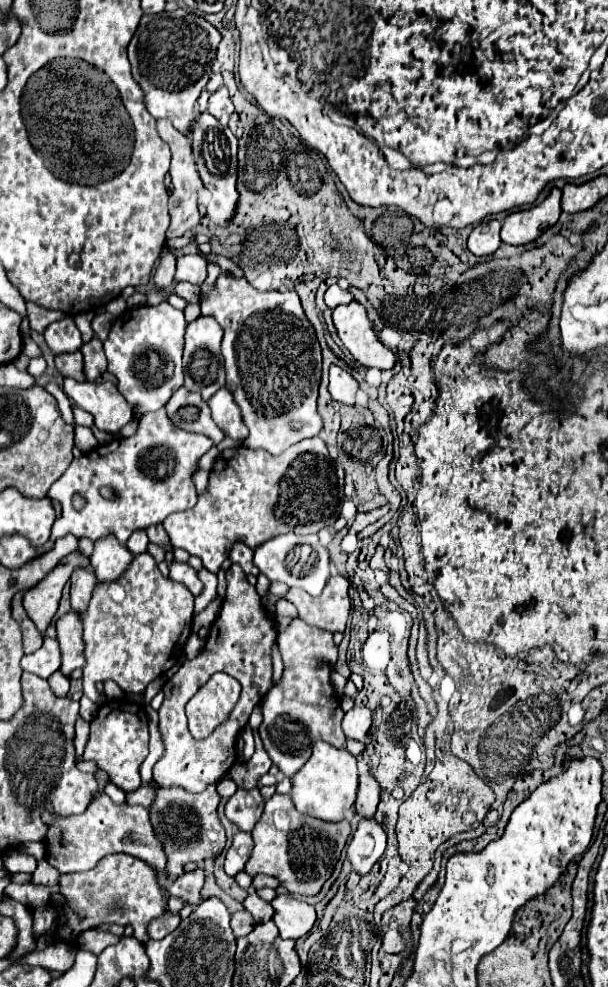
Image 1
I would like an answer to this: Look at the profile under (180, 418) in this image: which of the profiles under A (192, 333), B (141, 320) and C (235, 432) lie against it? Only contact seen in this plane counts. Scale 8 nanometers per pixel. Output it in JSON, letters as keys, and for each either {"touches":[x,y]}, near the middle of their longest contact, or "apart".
{"A":{"touches":[196,392]},"B":{"touches":[172,395]},"C":{"touches":[211,416]}}

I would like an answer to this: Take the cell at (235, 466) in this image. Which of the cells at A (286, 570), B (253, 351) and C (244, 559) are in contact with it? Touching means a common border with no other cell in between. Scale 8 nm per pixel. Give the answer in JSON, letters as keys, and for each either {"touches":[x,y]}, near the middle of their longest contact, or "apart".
{"A":{"touches":[293,533]},"B":{"touches":[282,451]},"C":{"touches":[240,542]}}

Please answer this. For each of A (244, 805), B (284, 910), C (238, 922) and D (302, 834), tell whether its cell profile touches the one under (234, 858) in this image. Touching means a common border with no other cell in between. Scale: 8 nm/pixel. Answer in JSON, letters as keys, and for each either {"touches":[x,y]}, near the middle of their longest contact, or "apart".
{"A":{"touches":[243,831]},"B":"apart","C":"apart","D":{"touches":[251,851]}}

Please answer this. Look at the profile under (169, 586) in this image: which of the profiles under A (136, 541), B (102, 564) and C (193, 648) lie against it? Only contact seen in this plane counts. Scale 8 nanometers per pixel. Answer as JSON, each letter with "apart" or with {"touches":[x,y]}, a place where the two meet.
{"A":{"touches":[139,553]},"B":{"touches":[119,576]},"C":{"touches":[186,641]}}

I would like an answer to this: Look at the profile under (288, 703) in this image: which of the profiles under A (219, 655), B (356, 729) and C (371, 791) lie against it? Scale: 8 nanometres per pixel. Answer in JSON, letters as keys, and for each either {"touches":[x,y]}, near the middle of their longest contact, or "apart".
{"A":{"touches":[265,693]},"B":{"touches":[341,727]},"C":"apart"}

